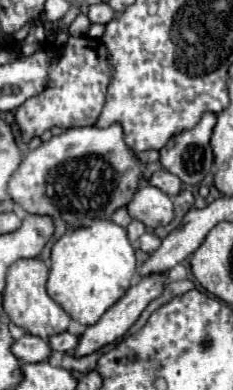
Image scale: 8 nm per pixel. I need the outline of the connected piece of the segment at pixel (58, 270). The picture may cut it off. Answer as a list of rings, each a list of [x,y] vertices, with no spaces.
[[[97,219],[89,227],[81,227],[75,231],[67,231],[63,237],[59,237],[51,249],[51,271],[49,271],[49,281],[47,281],[47,293],[51,295],[53,301],[57,301],[75,321],[81,325],[93,325],[97,319],[111,309],[129,289],[131,279],[135,275],[137,259],[135,259],[135,249],[129,243],[127,231],[119,227],[113,221],[107,219]]]

